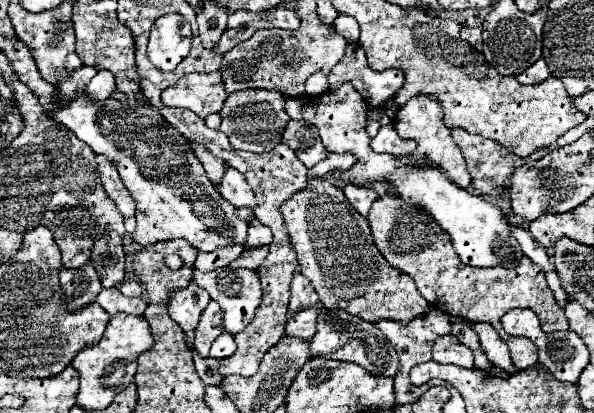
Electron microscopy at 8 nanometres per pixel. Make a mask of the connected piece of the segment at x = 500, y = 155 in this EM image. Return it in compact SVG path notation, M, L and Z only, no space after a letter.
M453 129L453 131L451 131L451 137L457 141L457 147L461 149L463 157L465 157L465 161L467 161L467 171L469 171L469 175L471 175L471 185L473 185L481 195L491 195L491 197L495 197L497 201L509 195L509 193L507 193L507 185L511 183L511 181L509 181L509 179L511 179L511 173L513 173L517 167L521 167L521 165L525 165L525 163L531 163L531 161L537 161L539 157L545 157L547 153L559 149L559 145L553 147L553 149L549 149L549 151L543 151L543 149L541 149L541 151L535 151L533 155L529 155L527 159L521 159L521 157L509 153L509 151L507 151L503 145L499 145L497 141L485 139L485 137L481 137L481 135L471 135L471 133L463 131L463 129Z

